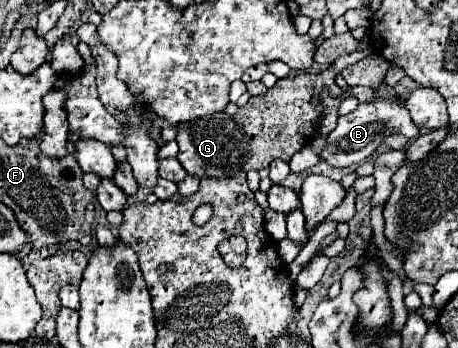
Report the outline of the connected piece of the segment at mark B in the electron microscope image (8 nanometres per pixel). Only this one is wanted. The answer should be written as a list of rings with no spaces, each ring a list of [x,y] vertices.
[[[394,97],[376,99],[374,103],[362,103],[362,105],[358,105],[358,109],[354,109],[352,113],[338,119],[336,129],[326,135],[326,147],[318,153],[318,157],[332,167],[340,167],[340,169],[350,167],[350,165],[360,163],[366,157],[370,157],[376,151],[376,147],[394,131],[406,135],[408,139],[418,137],[418,127],[410,119],[404,105],[400,105]]]

